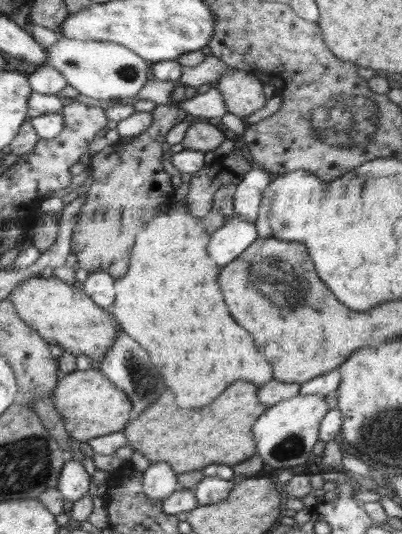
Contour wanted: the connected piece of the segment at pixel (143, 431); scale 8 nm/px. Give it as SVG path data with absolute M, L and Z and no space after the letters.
M249 381L235 382L211 406L191 412L175 408L173 392L167 390L151 408L147 407L138 417L130 419L124 435L134 452L140 452L151 465L167 462L177 475L202 470L213 463L234 465L246 461L256 454L252 426L268 409L258 401L257 389L258 386Z

